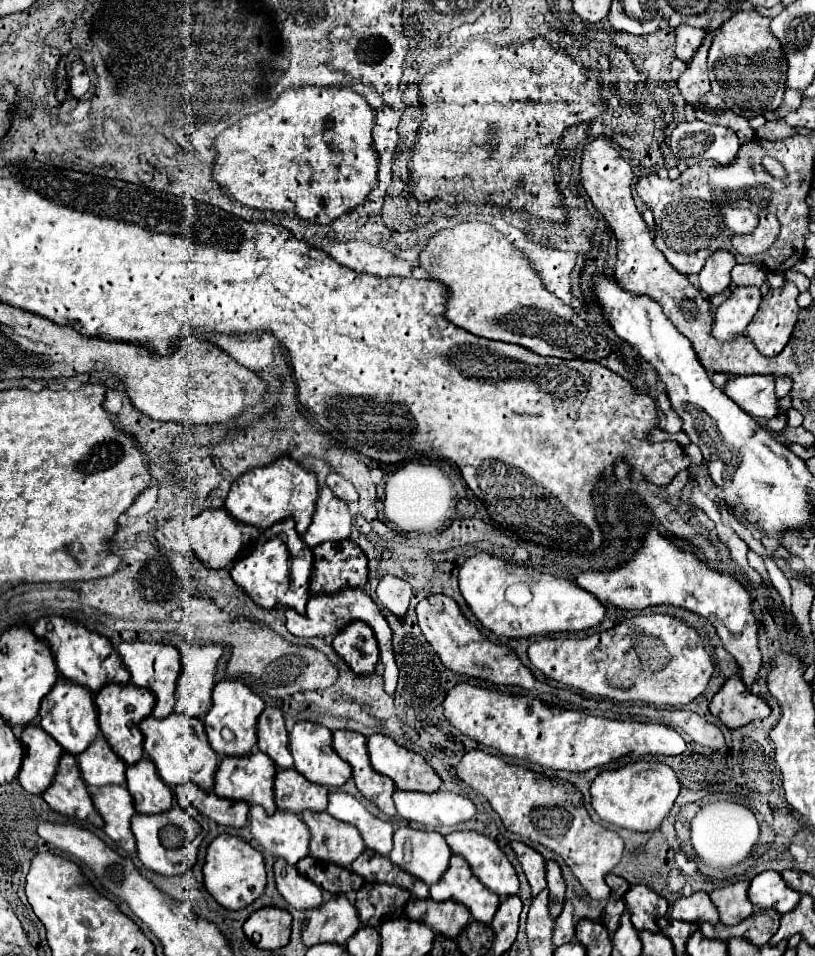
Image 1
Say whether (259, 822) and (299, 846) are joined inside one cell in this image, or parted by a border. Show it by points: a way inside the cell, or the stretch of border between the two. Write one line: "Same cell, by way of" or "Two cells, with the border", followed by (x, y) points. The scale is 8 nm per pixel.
Same cell, by way of (275, 832)

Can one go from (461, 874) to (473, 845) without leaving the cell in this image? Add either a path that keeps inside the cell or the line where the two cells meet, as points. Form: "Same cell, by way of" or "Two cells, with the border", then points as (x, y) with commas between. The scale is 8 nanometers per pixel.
Two cells, with the border (452, 854), (465, 859), (473, 875), (487, 889), (496, 893), (500, 900)

